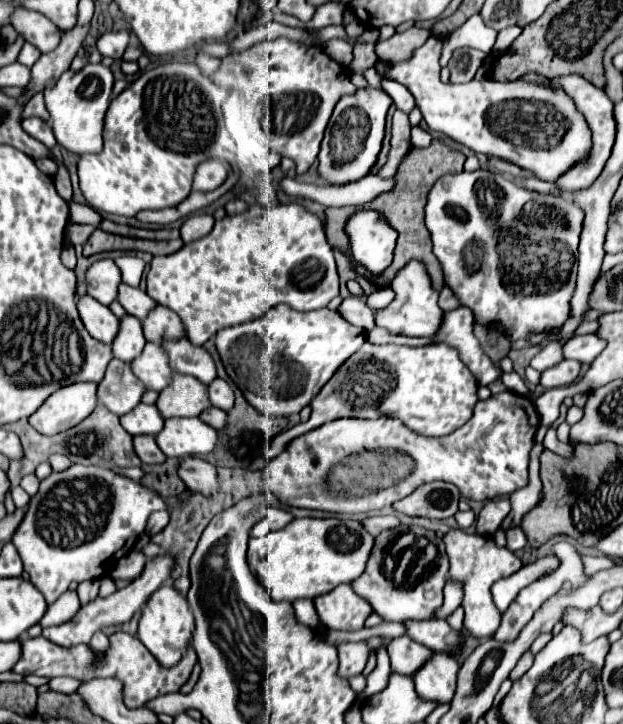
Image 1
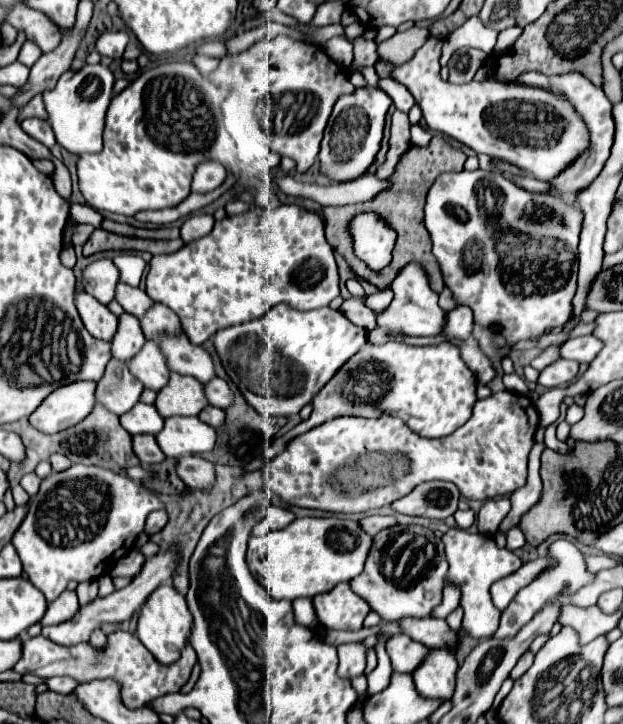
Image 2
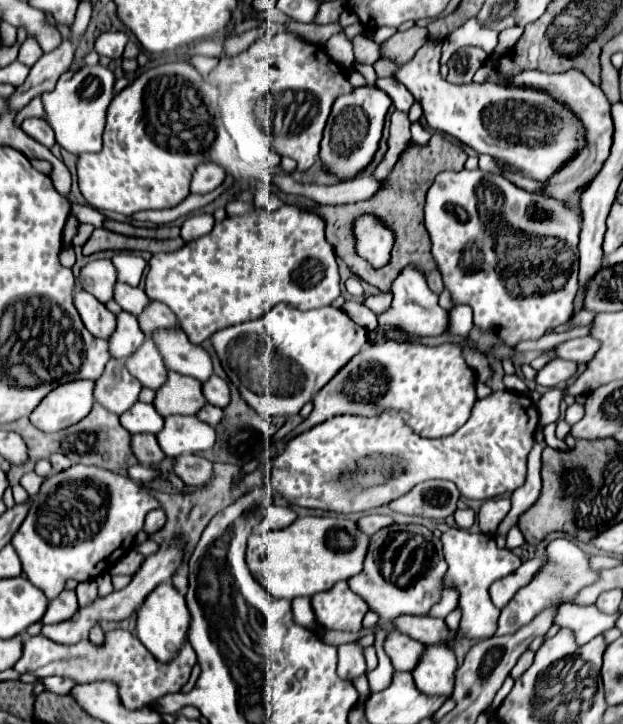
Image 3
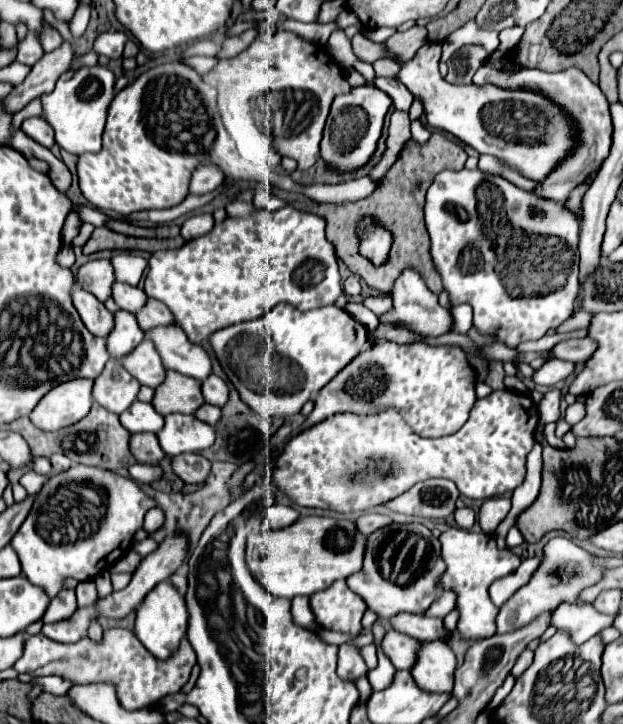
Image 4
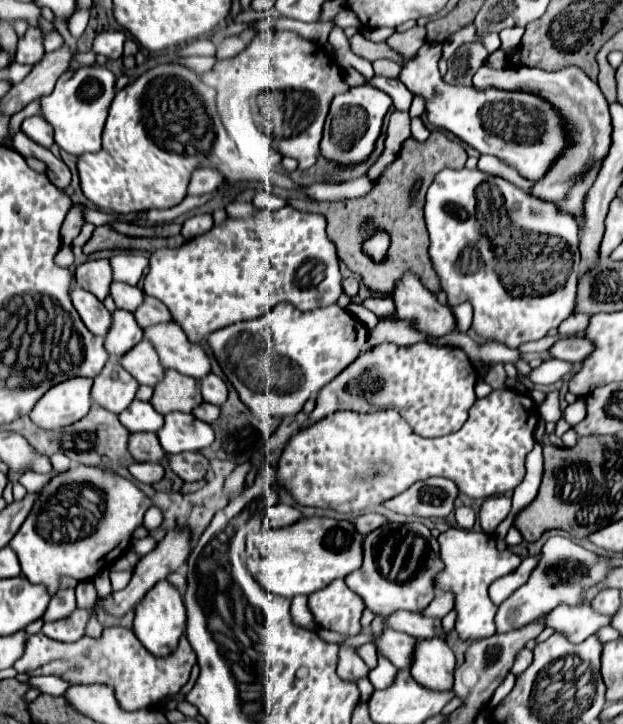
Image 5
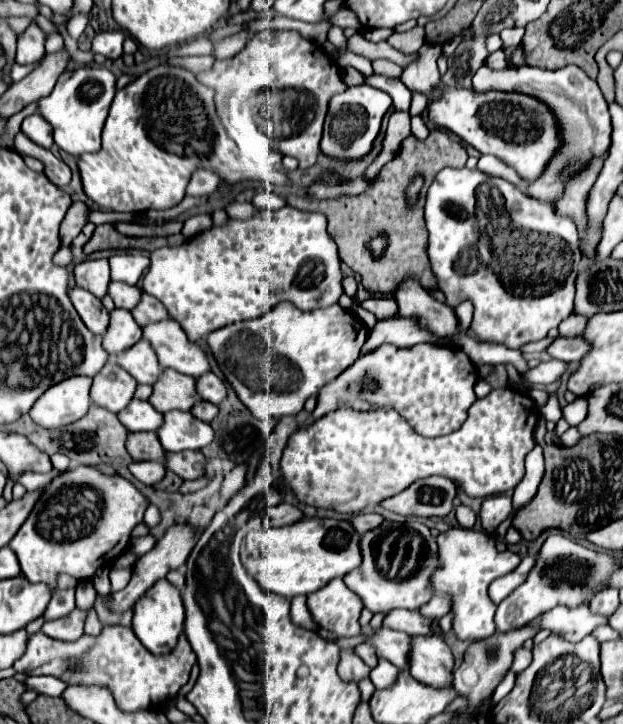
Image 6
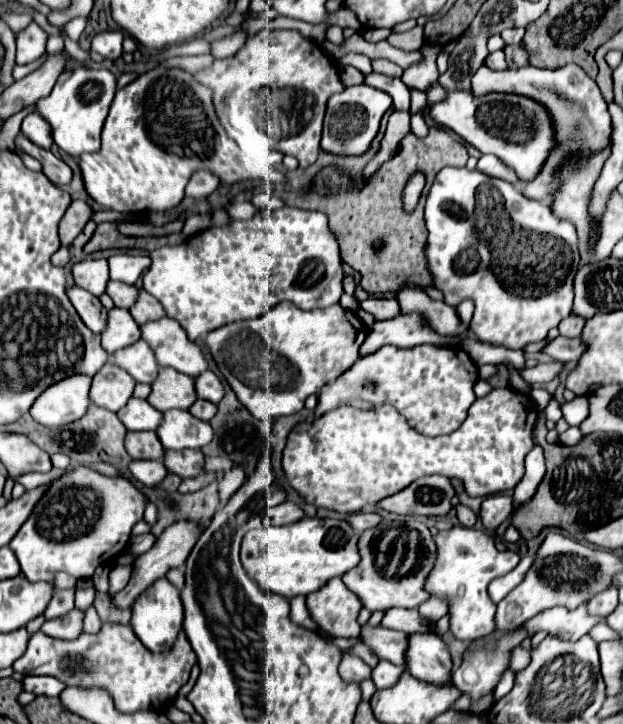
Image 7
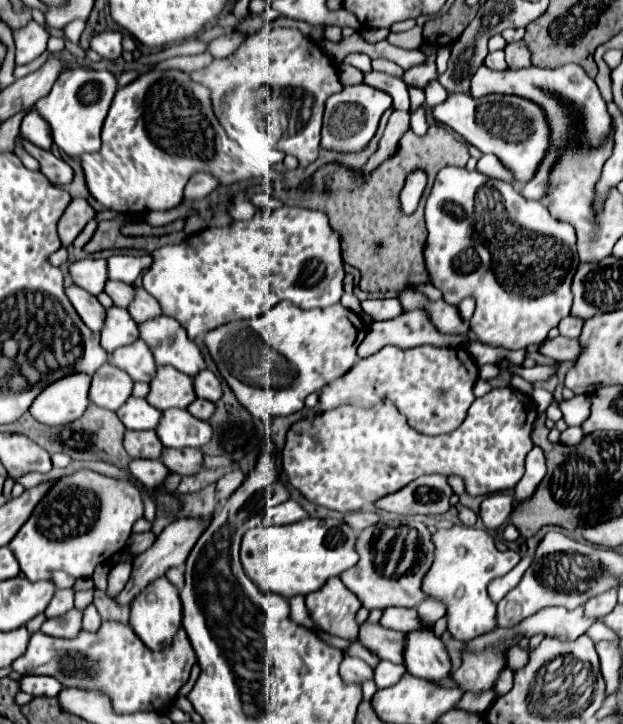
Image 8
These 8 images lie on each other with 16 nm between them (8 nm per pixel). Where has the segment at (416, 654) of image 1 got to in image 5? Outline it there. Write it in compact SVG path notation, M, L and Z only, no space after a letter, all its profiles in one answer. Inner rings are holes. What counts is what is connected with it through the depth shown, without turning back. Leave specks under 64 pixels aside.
M384 628L380 636L372 634L372 644L376 646L378 654L388 658L396 668L406 670L412 662L412 636L404 632L396 632L390 628Z

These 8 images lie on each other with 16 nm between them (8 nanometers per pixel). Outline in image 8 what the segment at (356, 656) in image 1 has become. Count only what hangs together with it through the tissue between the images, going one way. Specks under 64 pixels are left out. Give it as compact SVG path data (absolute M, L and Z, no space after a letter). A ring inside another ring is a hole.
M344 656L342 664L340 664L340 678L346 682L346 684L362 684L366 680L372 680L374 678L374 670L362 662L360 658L350 658L350 656Z

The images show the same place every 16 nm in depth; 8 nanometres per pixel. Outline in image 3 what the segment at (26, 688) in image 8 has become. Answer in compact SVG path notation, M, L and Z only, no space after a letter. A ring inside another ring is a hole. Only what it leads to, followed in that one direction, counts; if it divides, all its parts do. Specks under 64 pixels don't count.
M48 676L48 678L40 678L40 684L44 686L44 690L50 690L52 694L68 694L76 684L68 678L58 678L58 676Z

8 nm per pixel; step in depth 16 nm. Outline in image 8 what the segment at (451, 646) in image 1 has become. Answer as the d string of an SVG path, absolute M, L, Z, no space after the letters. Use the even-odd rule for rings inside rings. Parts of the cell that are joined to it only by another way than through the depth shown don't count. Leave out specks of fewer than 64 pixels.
M398 606L384 608L380 624L390 630L410 632L412 628L416 628L416 610L414 608L398 608Z

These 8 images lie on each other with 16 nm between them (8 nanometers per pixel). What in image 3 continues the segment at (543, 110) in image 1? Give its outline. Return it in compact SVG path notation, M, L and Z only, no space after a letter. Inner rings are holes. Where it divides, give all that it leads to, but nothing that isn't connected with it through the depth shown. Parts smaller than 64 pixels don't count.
M428 40L416 56L394 74L422 104L430 128L452 134L480 154L490 154L528 178L548 180L568 158L584 146L584 128L564 104L534 88L506 88L498 84L450 84L440 76L442 42Z

